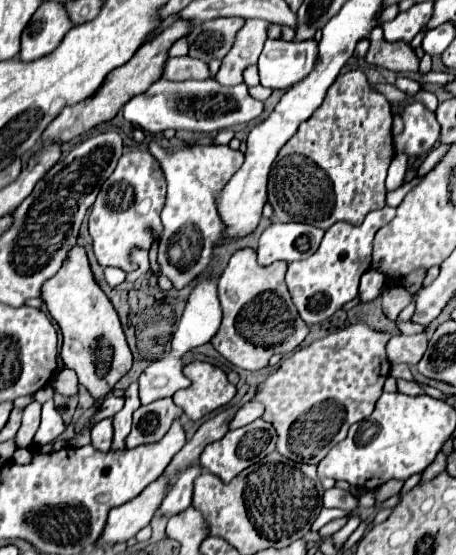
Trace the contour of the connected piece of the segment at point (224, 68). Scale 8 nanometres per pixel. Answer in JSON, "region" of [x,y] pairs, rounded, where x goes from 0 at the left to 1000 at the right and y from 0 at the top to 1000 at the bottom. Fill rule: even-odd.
{"region":[[[537,36],[537,47],[524,54],[515,68],[515,83],[489,105],[489,115],[476,130],[476,148],[489,155],[520,155],[533,148],[533,126],[546,115],[564,115],[564,105],[577,90],[590,40],[577,36]]]}

